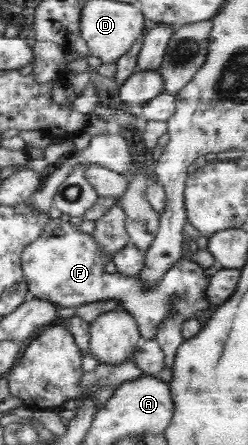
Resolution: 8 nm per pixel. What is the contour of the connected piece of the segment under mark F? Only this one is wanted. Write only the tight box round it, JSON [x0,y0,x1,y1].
[24,218,213,341]

